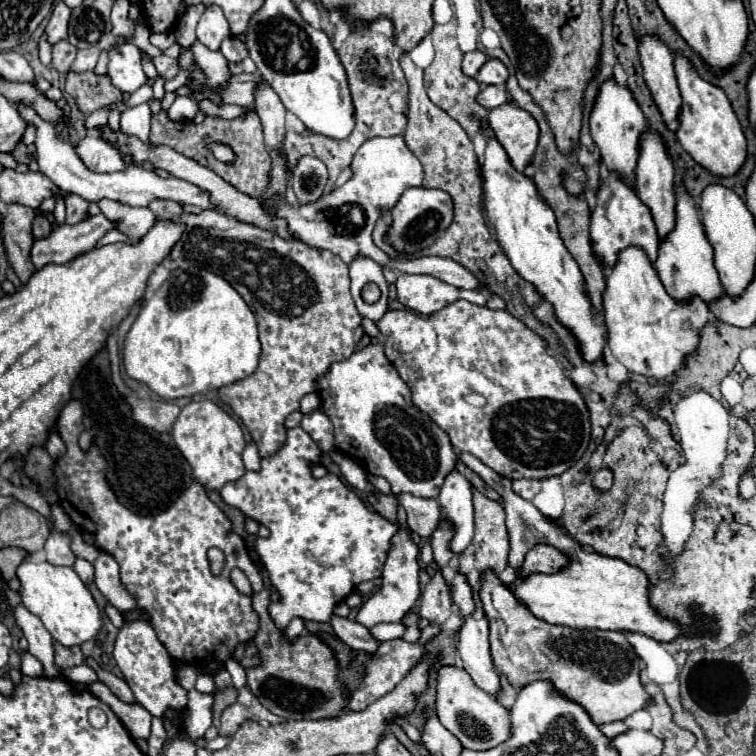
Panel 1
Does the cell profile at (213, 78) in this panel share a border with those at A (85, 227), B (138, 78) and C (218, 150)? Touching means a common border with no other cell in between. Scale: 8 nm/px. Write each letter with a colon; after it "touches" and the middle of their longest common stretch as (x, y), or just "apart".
A: apart
B: apart
C: apart

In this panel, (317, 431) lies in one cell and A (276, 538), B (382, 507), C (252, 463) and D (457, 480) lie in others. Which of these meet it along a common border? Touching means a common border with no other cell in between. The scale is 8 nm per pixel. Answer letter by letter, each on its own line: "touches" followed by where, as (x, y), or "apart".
A: touches (311, 438)
B: apart
C: apart
D: apart

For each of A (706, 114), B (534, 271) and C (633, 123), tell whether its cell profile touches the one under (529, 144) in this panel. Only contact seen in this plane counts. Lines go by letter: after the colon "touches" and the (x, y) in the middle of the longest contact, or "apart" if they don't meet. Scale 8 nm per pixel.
A: apart
B: touches (504, 149)
C: apart

